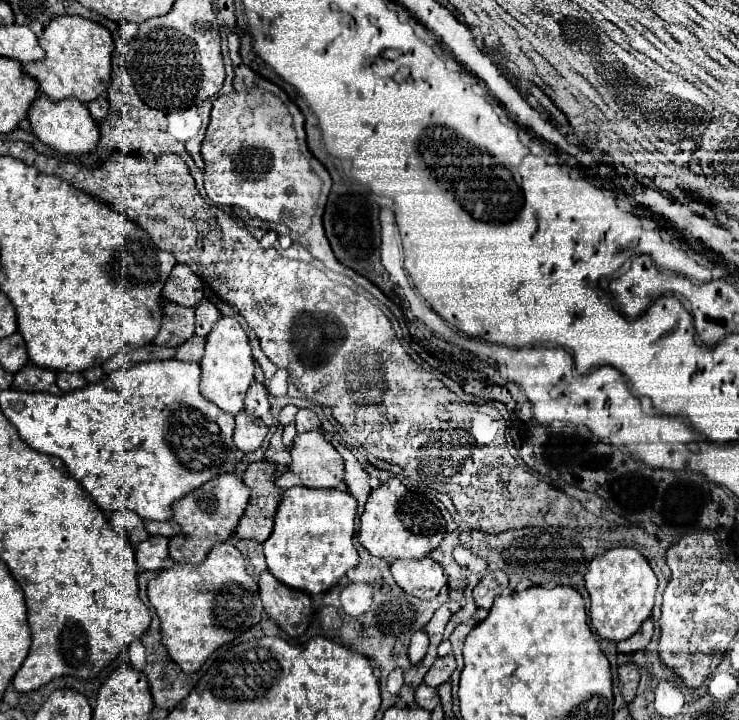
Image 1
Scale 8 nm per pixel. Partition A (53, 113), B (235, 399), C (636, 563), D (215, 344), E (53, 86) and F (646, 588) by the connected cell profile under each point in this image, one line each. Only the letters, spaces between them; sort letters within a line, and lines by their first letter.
A
B D
C F
E

